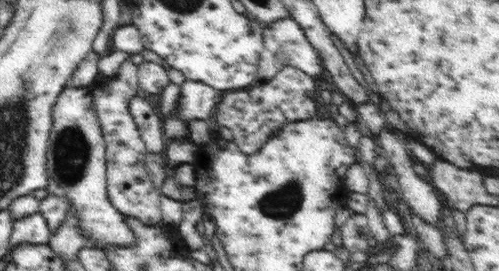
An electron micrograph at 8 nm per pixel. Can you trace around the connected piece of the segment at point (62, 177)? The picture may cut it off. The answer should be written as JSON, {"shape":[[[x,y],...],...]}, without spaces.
{"shape":[[[68,85],[58,95],[52,110],[52,127],[47,147],[47,174],[58,182],[69,203],[69,212],[76,214],[81,235],[91,239],[92,247],[132,247],[136,236],[126,224],[125,216],[110,202],[107,185],[107,165],[100,122],[92,105],[91,86]]]}

